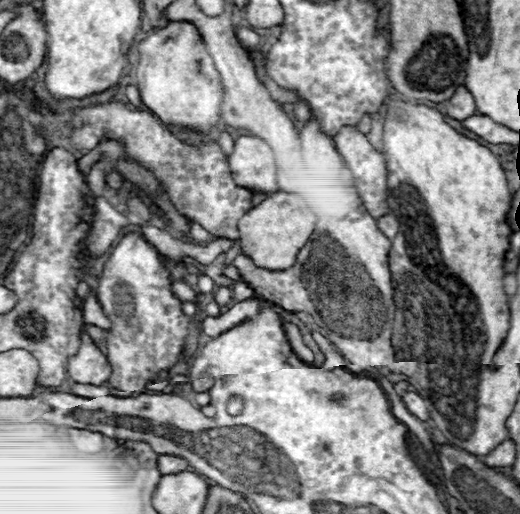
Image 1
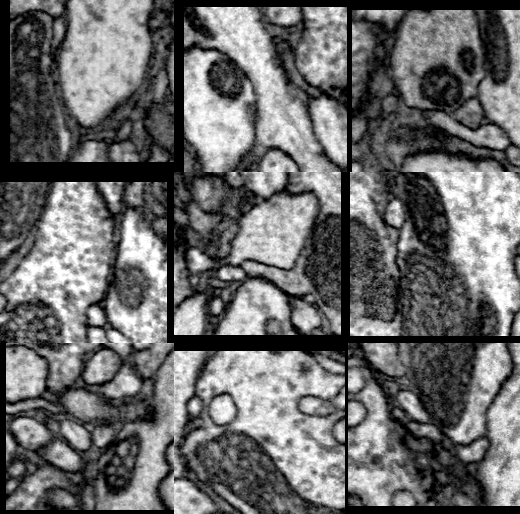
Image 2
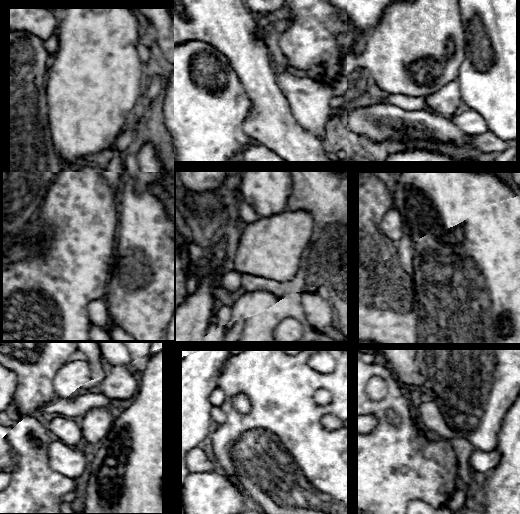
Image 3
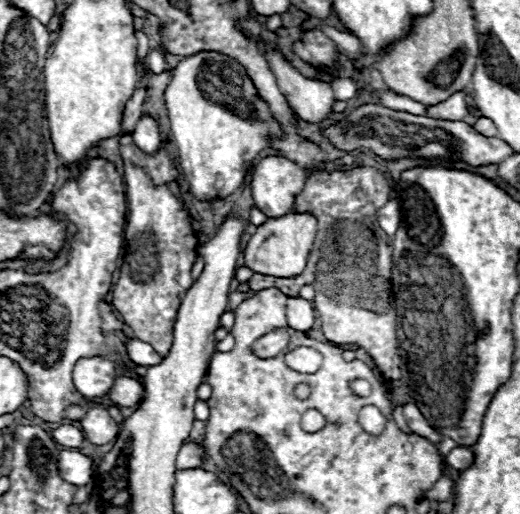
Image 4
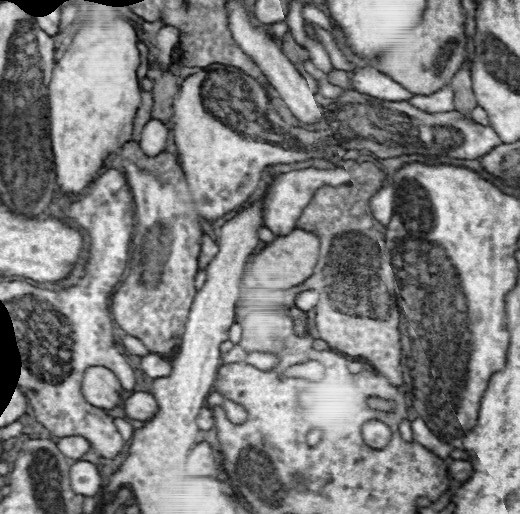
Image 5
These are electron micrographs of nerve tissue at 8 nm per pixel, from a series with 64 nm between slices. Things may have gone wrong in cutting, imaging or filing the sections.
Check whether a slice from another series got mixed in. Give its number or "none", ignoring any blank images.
none

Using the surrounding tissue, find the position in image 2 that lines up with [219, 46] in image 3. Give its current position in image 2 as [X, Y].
[238, 59]

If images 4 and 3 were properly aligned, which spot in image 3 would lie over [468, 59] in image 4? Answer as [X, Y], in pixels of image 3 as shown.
[454, 53]

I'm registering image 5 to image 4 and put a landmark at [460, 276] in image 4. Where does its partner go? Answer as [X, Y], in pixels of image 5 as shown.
[455, 265]

